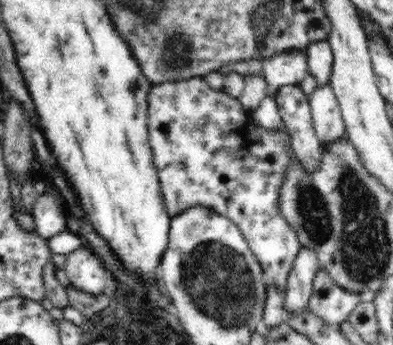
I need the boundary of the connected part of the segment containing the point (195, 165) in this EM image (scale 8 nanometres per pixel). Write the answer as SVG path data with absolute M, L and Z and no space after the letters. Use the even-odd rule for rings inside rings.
M193 76L185 80L169 81L158 85L153 84L151 90L149 90L149 96L147 96L147 105L149 105L149 108L147 108L147 115L149 115L149 122L147 122L149 143L154 157L154 164L157 167L160 188L162 189L165 205L167 206L167 213L173 218L198 204L231 220L243 233L249 248L253 251L259 263L261 263L267 286L277 287L285 292L289 272L291 272L293 262L295 262L295 258L297 258L297 254L299 254L299 250L302 247L297 233L295 233L295 230L291 228L288 221L280 214L279 195L293 156L289 133L285 129L265 129L257 125L249 112L241 108L241 103L238 99L223 93L219 89L211 88L203 76Z

